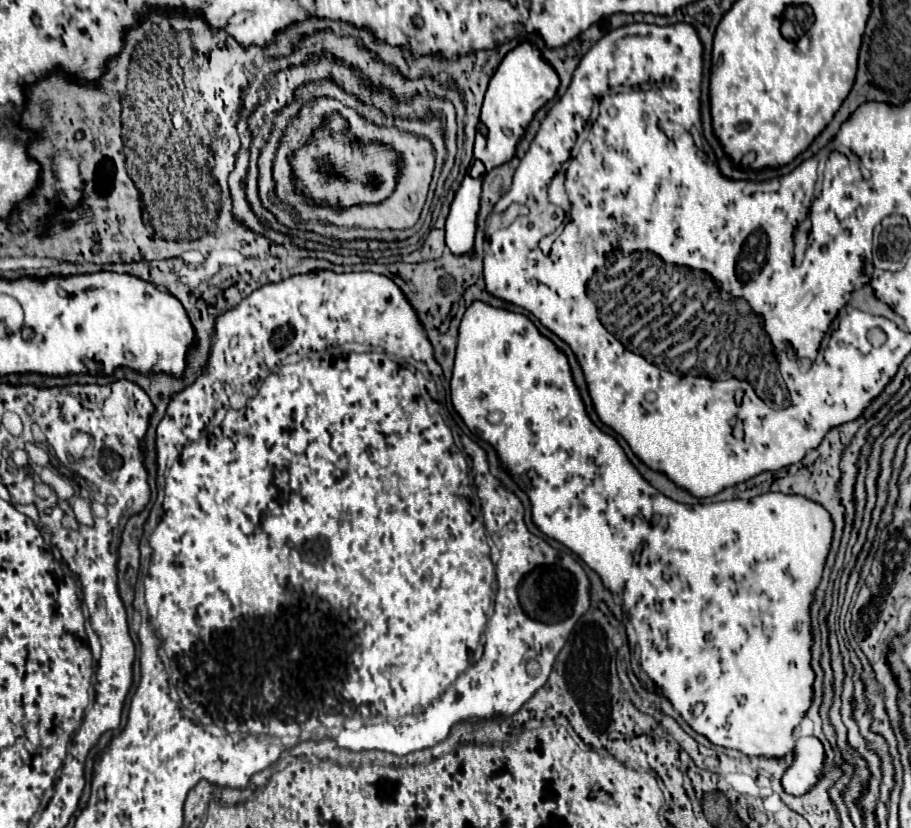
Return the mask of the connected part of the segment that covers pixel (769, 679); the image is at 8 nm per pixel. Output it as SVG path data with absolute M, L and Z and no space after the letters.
M472 304L472 308L468 308L458 331L450 388L452 404L460 414L460 418L464 420L464 424L472 428L472 434L482 438L496 450L502 466L510 472L514 482L518 482L518 486L528 494L532 504L532 522L538 526L538 530L544 532L548 538L562 542L566 548L578 554L602 578L602 584L612 594L622 596L624 624L626 624L626 636L630 646L630 662L640 684L650 692L668 698L674 710L690 724L690 728L706 736L712 744L722 748L732 748L748 756L782 758L786 750L790 750L790 742L792 742L790 732L804 720L812 700L814 672L810 668L810 646L812 646L810 606L814 598L812 592L816 590L822 578L822 568L832 542L832 520L828 512L824 512L820 504L812 504L812 500L804 500L804 496L788 496L780 492L765 493L750 500L735 499L714 502L714 504L696 504L696 508L666 498L662 492L652 488L640 476L640 472L626 458L620 444L612 436L604 434L600 428L594 426L594 422L586 414L578 388L572 382L566 356L548 338L538 334L538 328L522 314L514 314L502 308L492 308L488 304Z

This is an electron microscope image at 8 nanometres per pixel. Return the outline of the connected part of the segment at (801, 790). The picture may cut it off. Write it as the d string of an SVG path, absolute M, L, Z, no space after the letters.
M800 736L792 746L794 762L782 776L782 788L786 794L806 794L822 772L824 748L822 742L814 736Z

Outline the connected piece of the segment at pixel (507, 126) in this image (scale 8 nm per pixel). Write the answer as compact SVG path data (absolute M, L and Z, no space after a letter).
M522 42L520 46L510 50L488 84L488 92L480 116L480 122L484 122L488 128L488 136L476 138L474 154L488 154L488 156L500 154L500 162L496 164L508 162L514 156L516 144L522 138L526 126L530 124L534 112L554 98L558 86L560 86L560 78L556 70L542 58L536 44Z

